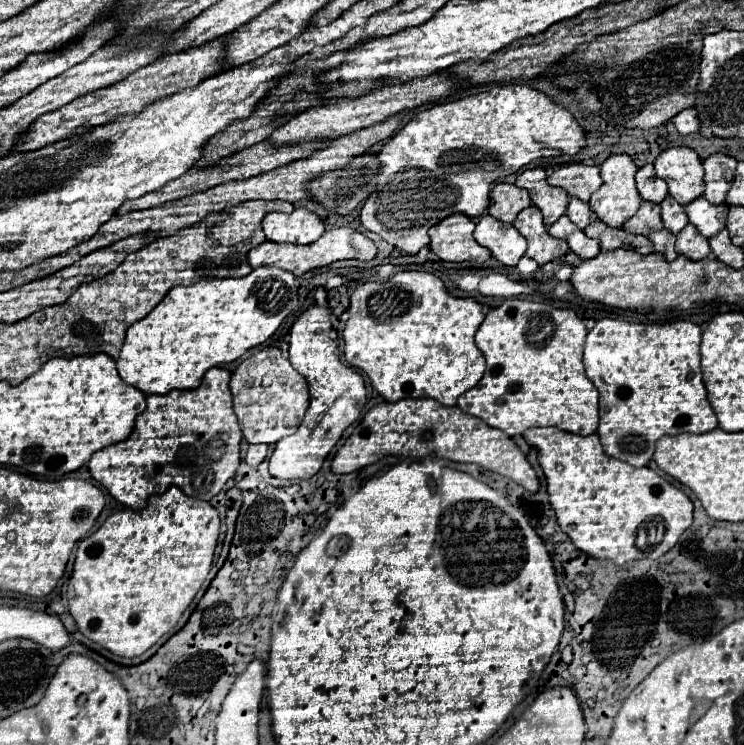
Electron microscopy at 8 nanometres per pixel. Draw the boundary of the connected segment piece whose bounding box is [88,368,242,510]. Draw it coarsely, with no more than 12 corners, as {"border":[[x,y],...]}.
{"border":[[228,370],[148,396],[130,438],[92,454],[92,478],[144,508],[180,486],[212,500],[242,432]]}

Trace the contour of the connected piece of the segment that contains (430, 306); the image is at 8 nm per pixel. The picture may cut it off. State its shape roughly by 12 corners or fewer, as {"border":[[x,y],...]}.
{"border":[[398,272],[352,292],[344,358],[387,402],[484,376],[472,298]]}

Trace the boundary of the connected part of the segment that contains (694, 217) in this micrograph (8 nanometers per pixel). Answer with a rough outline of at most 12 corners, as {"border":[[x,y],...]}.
{"border":[[706,198],[684,206],[690,224],[706,238],[726,228],[728,206]]}

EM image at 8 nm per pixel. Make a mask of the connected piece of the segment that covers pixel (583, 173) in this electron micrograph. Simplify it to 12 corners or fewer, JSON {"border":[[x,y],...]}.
{"border":[[568,164],[548,176],[550,186],[588,202],[600,188],[600,168]]}

